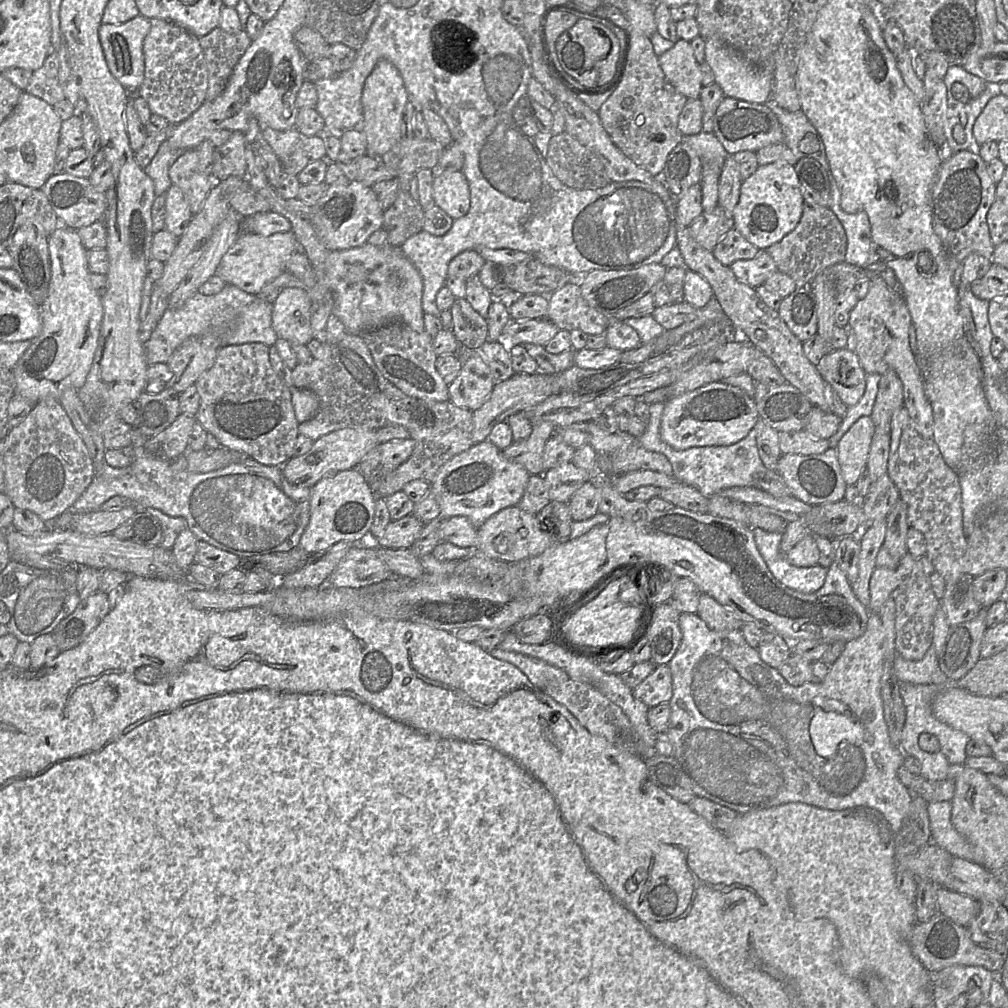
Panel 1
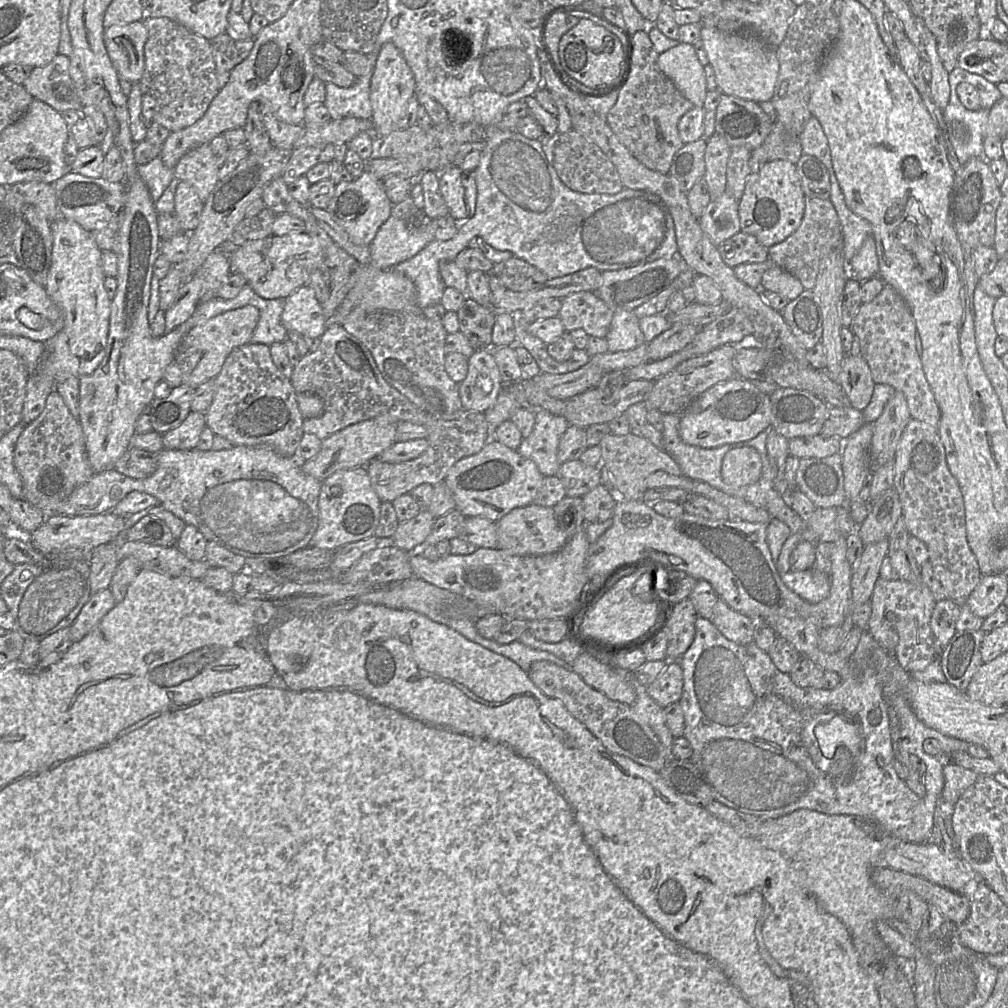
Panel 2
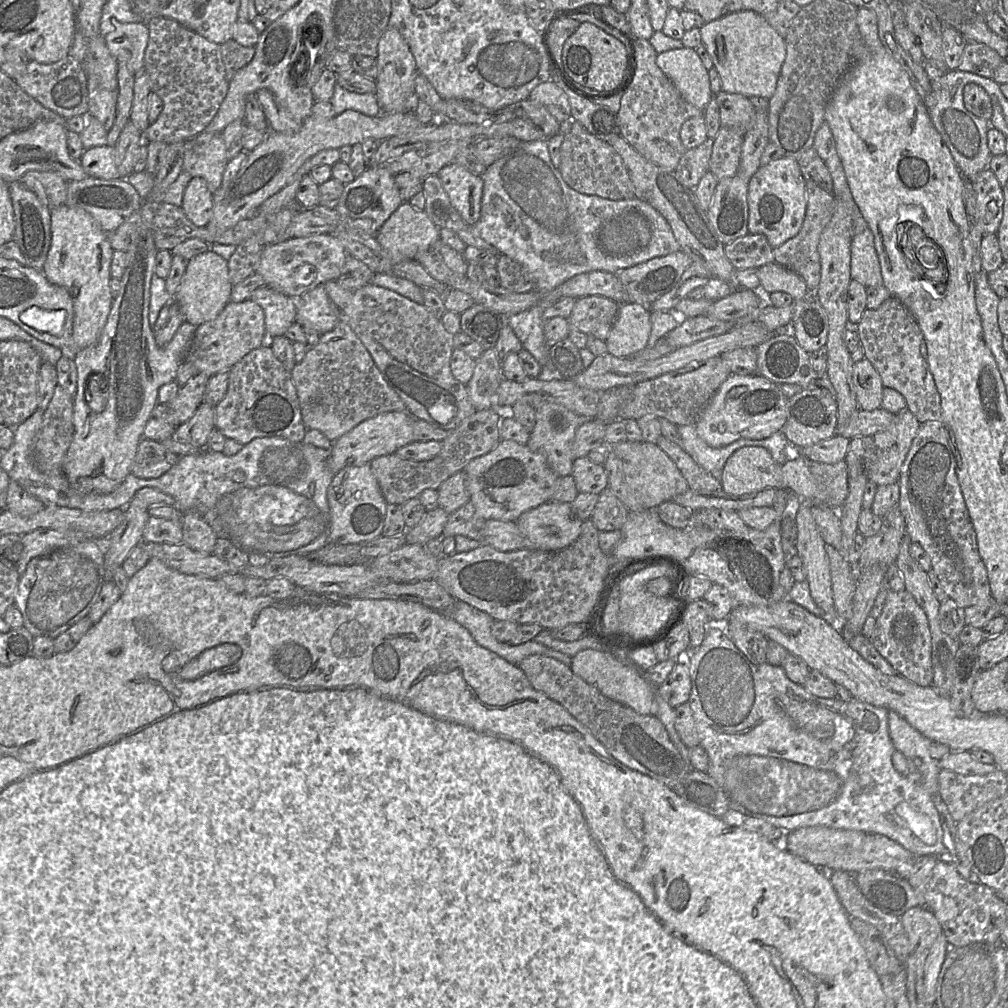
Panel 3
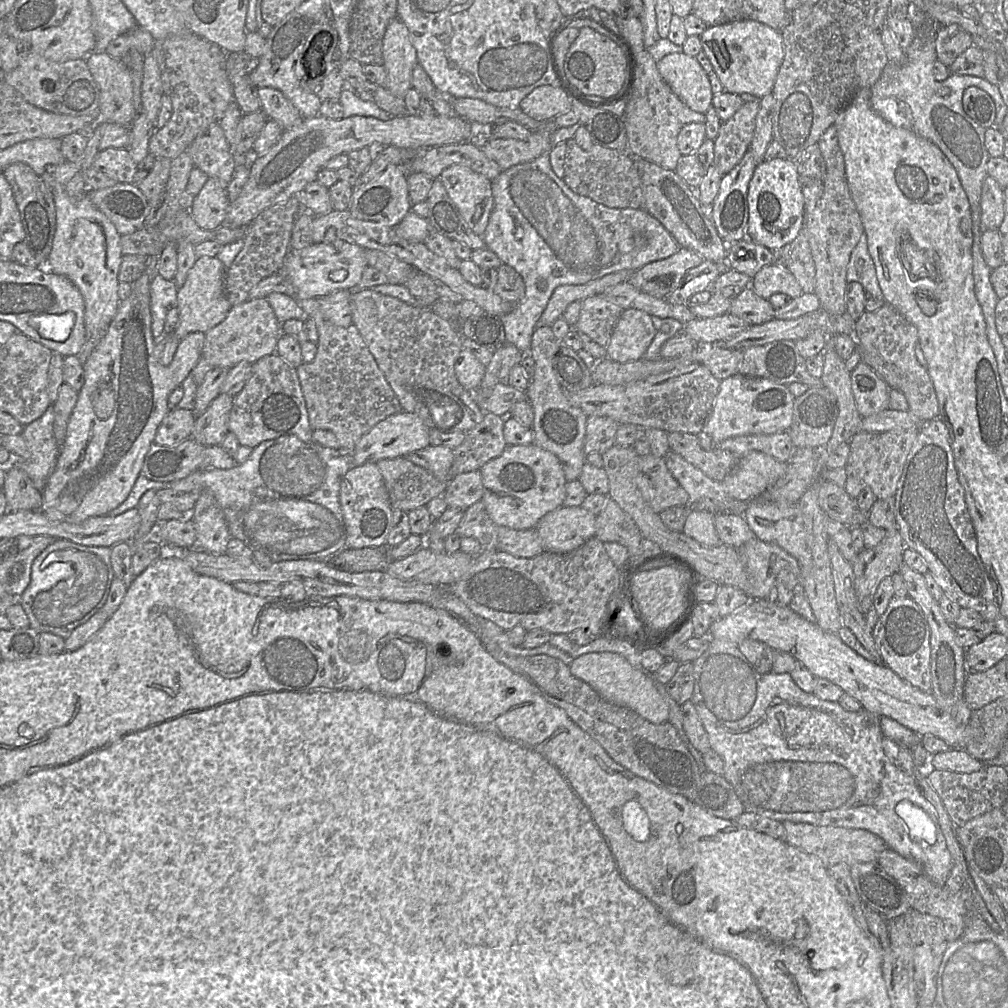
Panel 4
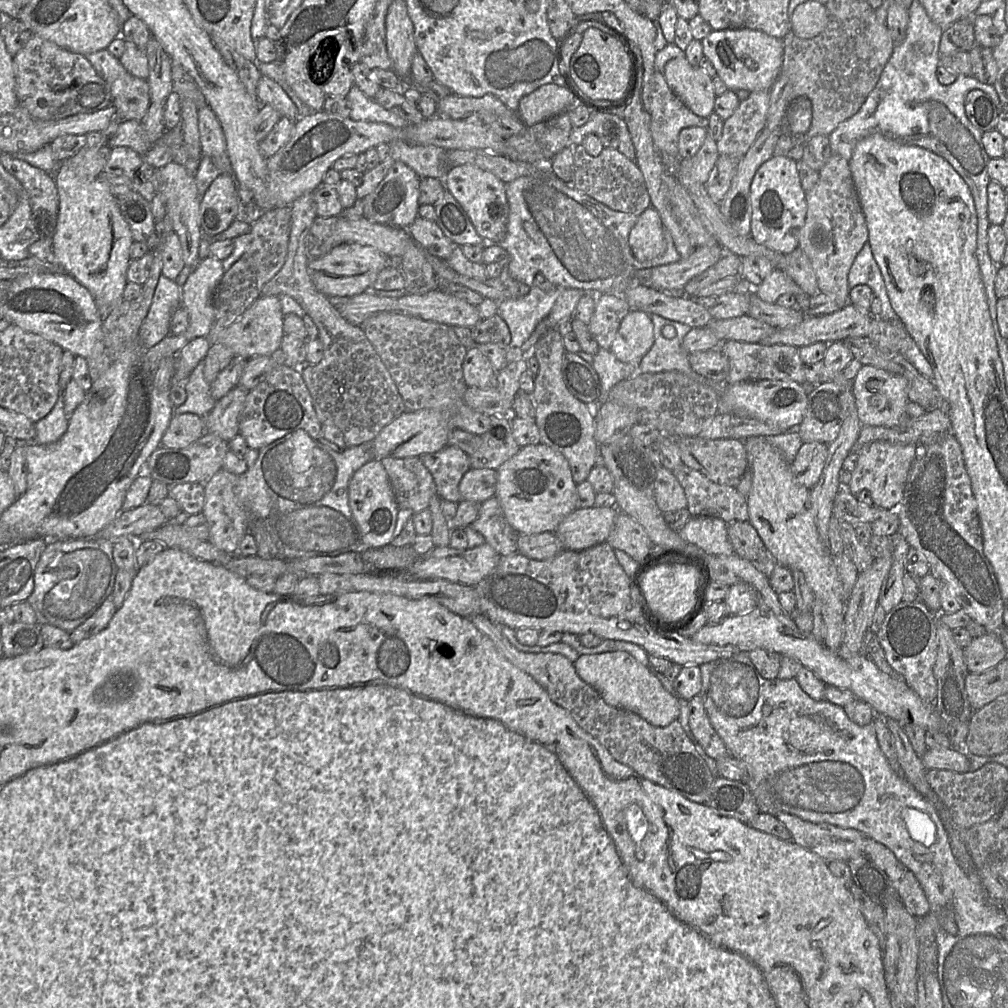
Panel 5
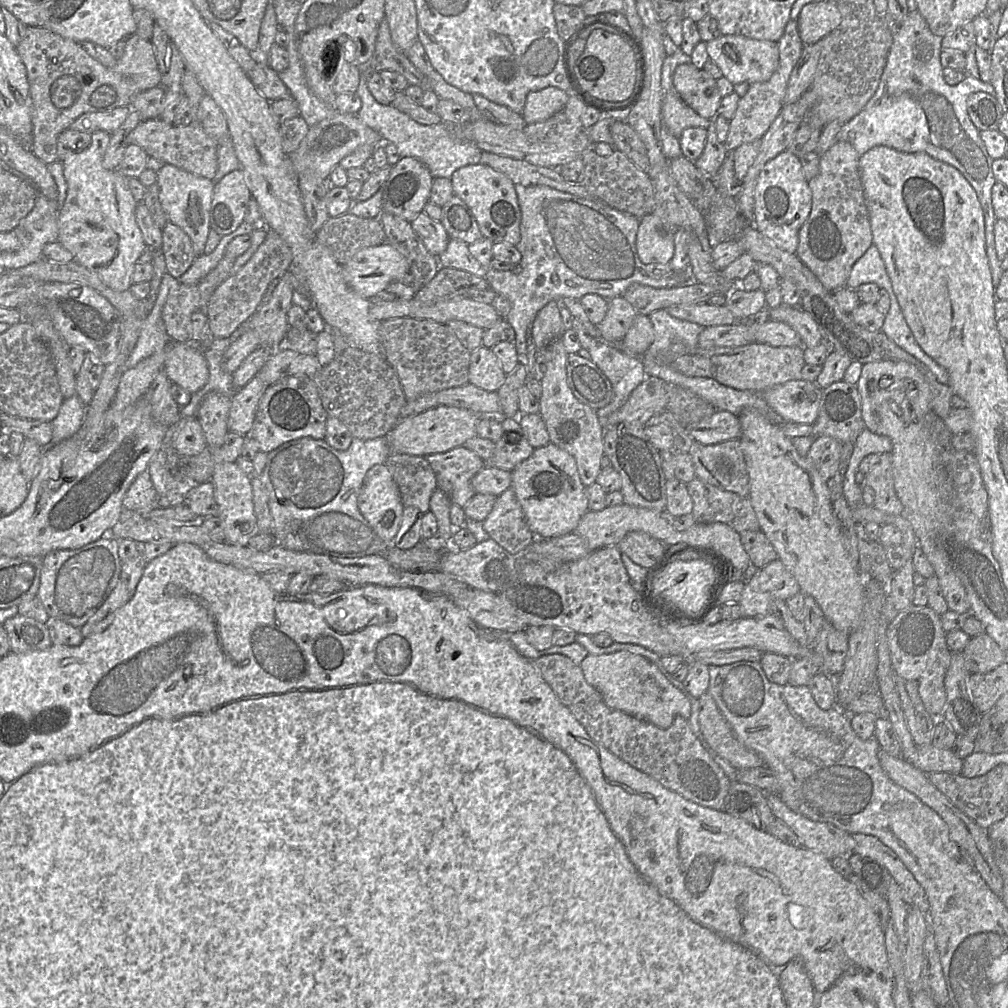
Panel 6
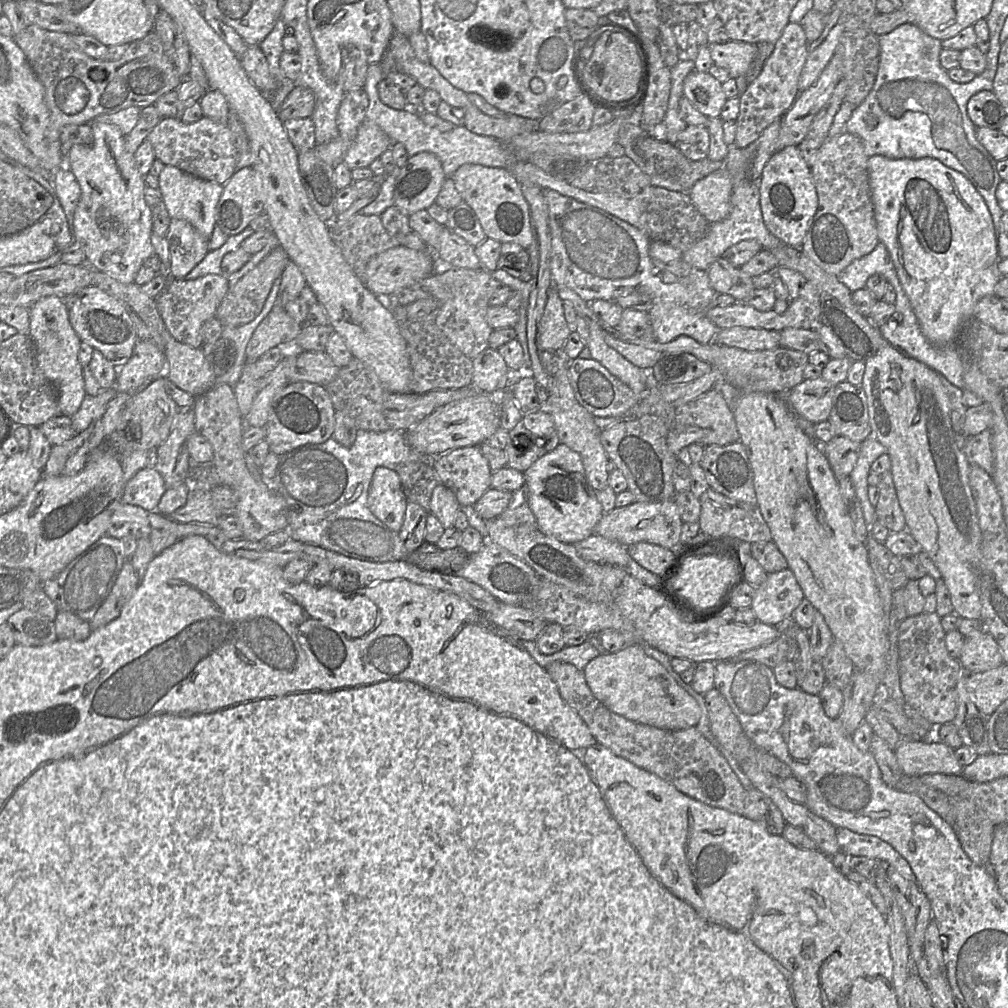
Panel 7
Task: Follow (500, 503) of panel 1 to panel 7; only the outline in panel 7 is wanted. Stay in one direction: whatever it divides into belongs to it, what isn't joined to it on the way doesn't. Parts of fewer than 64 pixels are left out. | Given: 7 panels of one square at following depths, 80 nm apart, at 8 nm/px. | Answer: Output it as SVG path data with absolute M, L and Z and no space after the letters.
M559 444L523 473L528 505L541 532L568 544L574 544L594 534L604 512L596 491L586 479L582 459L577 452Z

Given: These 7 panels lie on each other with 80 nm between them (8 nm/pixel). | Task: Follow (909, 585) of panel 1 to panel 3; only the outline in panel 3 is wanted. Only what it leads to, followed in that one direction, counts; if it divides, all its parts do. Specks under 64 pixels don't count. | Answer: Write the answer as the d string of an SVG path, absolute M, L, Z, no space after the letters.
M888 590L881 614L869 638L875 649L902 677L913 683L931 686L933 668L931 663L931 635L927 616L914 597L907 592Z

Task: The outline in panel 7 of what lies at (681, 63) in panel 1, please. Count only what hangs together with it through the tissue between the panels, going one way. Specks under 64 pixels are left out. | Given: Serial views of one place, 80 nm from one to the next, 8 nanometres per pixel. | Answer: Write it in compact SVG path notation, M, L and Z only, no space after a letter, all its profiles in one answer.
M696 70L684 79L683 96L708 118L719 117L727 100L721 82L708 72L702 73Z

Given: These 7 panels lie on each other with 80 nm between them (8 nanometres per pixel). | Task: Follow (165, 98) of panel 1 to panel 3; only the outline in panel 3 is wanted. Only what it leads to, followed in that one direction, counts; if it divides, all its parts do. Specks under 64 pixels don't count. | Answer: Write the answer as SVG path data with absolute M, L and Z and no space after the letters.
M155 17L146 25L149 39L144 55L144 70L150 90L160 97L163 109L143 133L144 144L150 141L186 143L204 132L227 95L229 80L226 79L220 45L171 18Z

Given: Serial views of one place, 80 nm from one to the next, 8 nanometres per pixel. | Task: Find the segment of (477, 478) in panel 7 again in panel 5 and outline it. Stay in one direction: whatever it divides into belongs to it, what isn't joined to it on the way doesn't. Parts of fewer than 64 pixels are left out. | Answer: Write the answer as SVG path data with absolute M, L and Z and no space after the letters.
M448 445L439 451L424 453L418 458L433 476L437 495L458 504L461 501L459 482L471 469L469 455L456 446Z

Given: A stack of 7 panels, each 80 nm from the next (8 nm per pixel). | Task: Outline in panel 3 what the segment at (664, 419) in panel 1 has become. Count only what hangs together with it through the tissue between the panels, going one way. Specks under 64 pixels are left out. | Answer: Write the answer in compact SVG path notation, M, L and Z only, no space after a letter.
M732 374L715 392L694 423L697 435L711 447L739 439L759 440L782 430L787 421L788 399L775 384L760 375Z

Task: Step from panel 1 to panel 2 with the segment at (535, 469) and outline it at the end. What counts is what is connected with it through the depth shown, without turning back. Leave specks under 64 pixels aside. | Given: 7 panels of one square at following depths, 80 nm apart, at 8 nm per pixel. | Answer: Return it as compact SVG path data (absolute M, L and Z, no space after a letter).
M547 410L535 412L533 431L516 450L522 457L533 461L543 476L556 476L562 464L558 460L558 445L570 425L561 415Z

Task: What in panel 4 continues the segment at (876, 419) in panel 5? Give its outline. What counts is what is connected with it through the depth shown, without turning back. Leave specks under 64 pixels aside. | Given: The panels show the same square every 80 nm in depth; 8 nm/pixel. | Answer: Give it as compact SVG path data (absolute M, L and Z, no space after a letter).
M862 361L850 372L851 388L858 413L871 416L889 409L890 387Z

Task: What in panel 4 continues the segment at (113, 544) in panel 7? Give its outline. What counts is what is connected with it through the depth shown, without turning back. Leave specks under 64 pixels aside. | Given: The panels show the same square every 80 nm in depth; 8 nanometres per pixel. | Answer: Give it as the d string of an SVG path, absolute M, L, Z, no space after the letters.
M56 538L34 559L30 583L18 597L29 619L29 627L38 633L48 632L66 638L100 610L114 578L110 556L110 547L86 546Z

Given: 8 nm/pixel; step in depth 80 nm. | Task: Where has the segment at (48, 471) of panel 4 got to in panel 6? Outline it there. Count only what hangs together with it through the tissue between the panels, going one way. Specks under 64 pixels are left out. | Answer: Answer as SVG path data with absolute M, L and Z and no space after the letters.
M77 395L63 398L57 416L51 421L52 441L48 446L57 444L78 431L85 420L87 407Z

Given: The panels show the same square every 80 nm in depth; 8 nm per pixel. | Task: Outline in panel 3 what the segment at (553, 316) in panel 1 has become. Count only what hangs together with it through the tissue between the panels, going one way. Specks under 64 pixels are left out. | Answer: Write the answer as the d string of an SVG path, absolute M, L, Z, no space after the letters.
M602 296L576 298L574 307L567 319L570 330L605 341L615 322L620 305Z

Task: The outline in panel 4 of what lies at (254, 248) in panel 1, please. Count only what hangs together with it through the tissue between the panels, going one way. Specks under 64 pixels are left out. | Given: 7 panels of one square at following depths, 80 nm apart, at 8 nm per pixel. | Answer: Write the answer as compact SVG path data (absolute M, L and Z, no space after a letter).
M343 240L314 243L302 249L289 249L280 271L289 279L301 298L319 298L357 286L368 266L365 249Z

